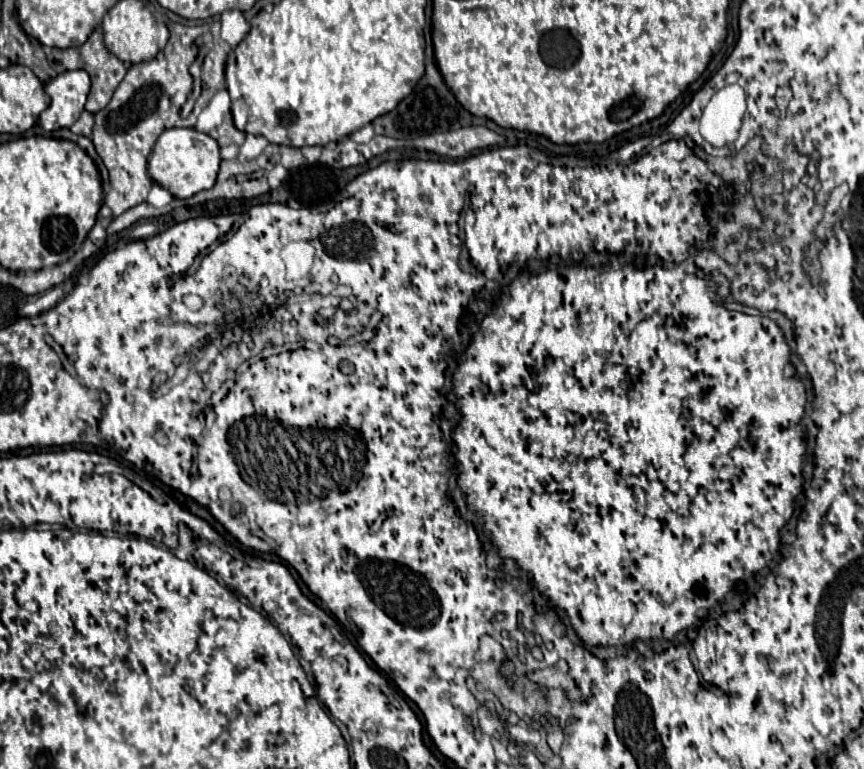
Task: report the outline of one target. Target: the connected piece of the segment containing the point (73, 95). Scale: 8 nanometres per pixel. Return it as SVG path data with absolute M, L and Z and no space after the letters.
M81 69L65 71L45 83L45 93L51 97L49 107L39 115L39 125L45 131L57 131L71 127L85 105L91 81L89 75Z

